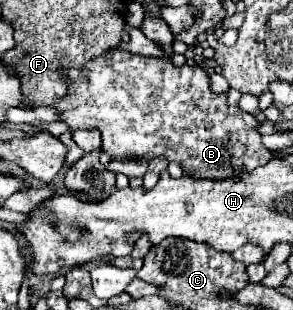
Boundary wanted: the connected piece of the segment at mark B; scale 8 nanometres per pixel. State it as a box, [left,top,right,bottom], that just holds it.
[52,48,272,180]

